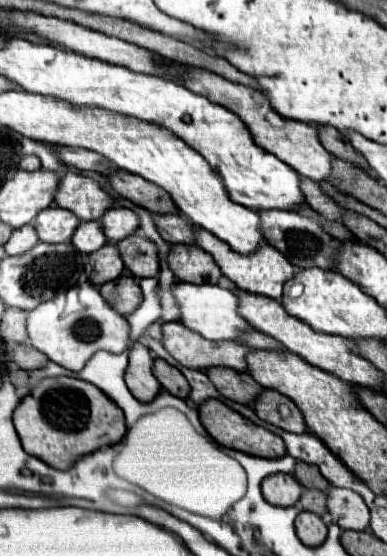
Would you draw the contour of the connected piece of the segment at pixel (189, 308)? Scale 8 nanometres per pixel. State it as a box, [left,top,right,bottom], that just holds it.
[174,283,252,341]

